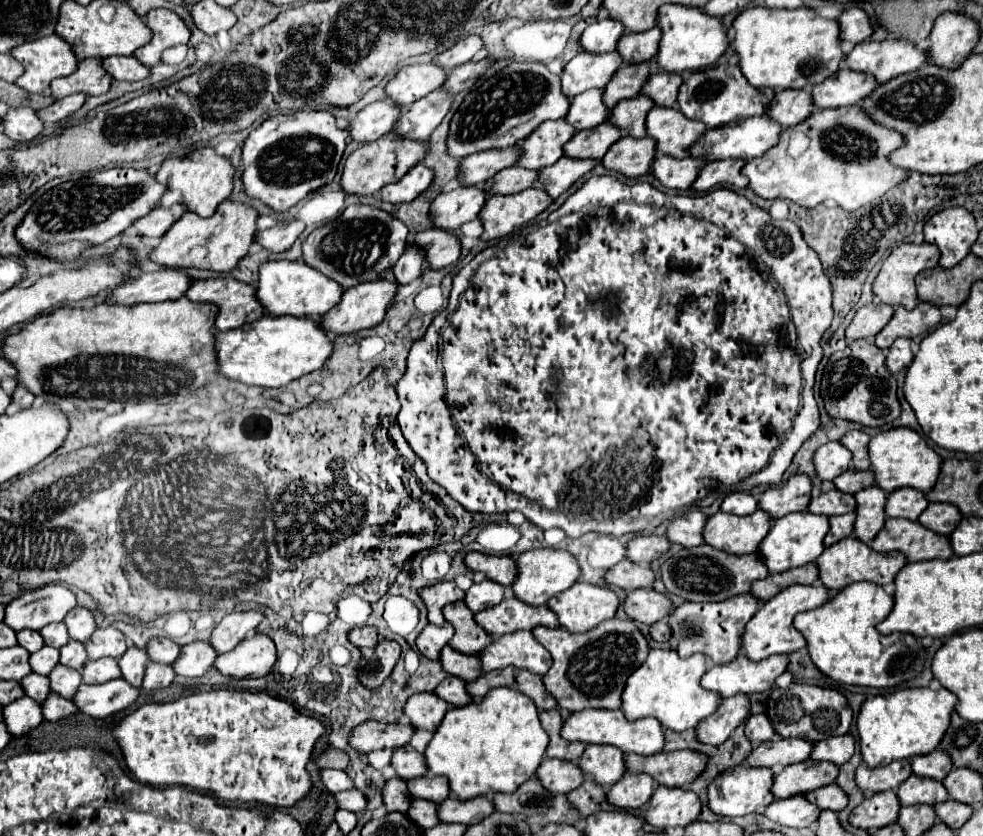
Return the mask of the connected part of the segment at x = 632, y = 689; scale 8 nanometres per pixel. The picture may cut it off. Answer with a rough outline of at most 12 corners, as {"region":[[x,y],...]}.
{"region":[[650,650],[622,694],[626,718],[688,730],[722,698],[706,656]]}

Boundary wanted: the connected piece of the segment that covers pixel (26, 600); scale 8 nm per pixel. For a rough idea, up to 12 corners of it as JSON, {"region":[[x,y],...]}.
{"region":[[66,586],[28,590],[6,606],[4,622],[42,630],[76,608]]}

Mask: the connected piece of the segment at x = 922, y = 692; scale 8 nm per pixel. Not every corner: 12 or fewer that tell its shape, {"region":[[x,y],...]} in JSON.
{"region":[[946,688],[868,698],[864,764],[934,752],[958,698]]}

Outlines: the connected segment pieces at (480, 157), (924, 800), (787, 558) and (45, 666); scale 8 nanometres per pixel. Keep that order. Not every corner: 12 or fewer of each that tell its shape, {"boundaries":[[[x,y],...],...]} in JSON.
{"boundaries":[[[514,148],[486,150],[460,160],[462,186],[482,186],[514,164]],[[912,774],[900,788],[902,806],[938,804],[950,798],[946,786]],[[808,510],[774,520],[760,544],[770,572],[814,562],[830,530]],[[44,646],[30,656],[32,672],[50,674],[60,662],[56,648]]]}

